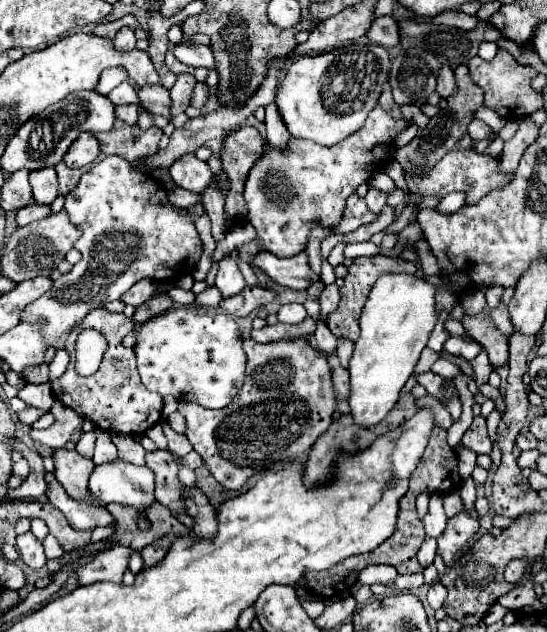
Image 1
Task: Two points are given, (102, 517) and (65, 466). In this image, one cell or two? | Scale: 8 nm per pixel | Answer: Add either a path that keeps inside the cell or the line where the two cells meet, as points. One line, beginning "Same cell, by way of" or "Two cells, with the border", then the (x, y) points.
Two cells, with the border (54, 473), (58, 483), (62, 484), (62, 487), (70, 497), (78, 501), (87, 502), (87, 504), (96, 503)

